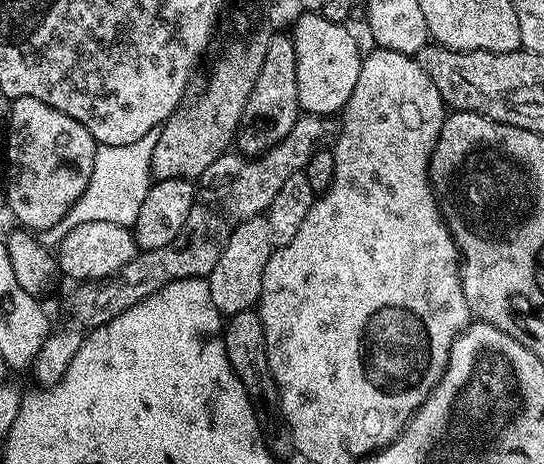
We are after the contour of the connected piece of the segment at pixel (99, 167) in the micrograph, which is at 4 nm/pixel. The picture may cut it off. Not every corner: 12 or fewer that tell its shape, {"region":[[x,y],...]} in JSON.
{"region":[[159,131],[96,149],[86,190],[40,243],[82,222],[135,224]]}

